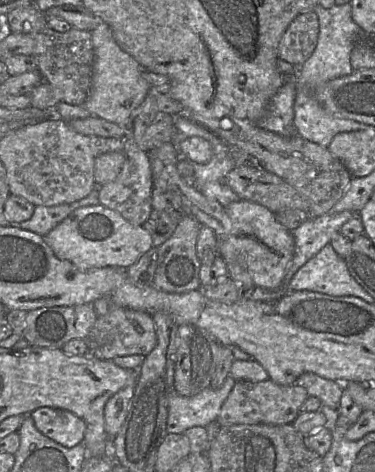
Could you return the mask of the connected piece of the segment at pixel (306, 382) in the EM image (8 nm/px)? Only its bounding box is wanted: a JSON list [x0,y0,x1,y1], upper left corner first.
[296,373,343,410]

